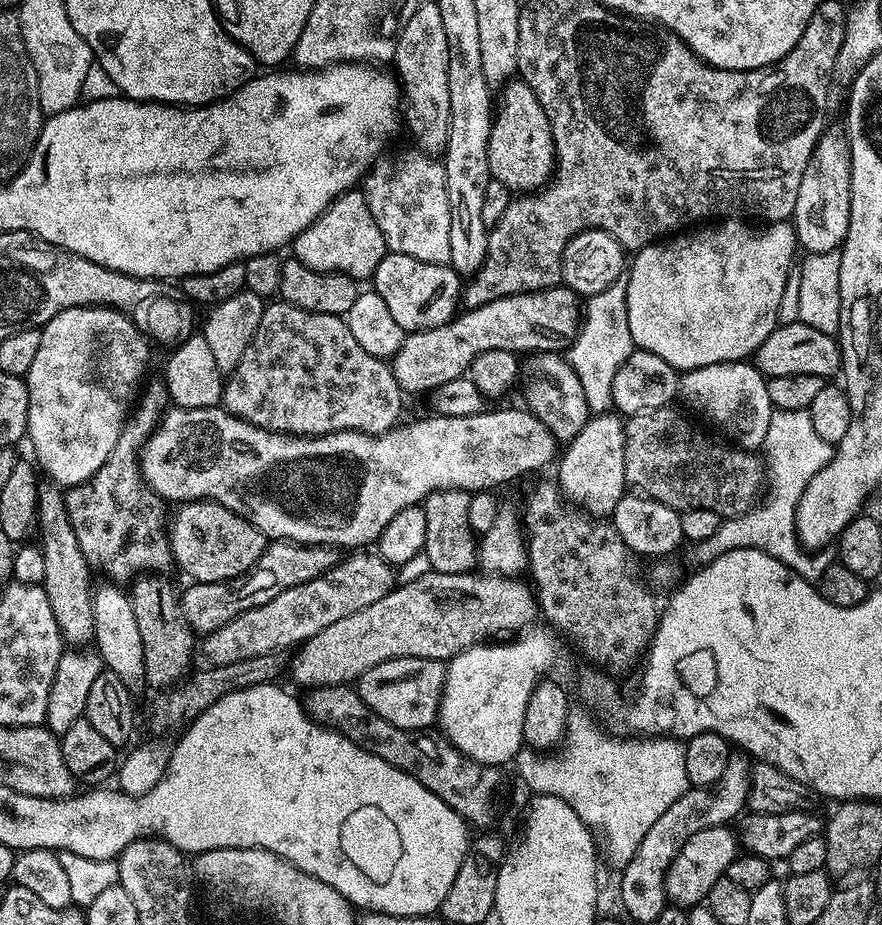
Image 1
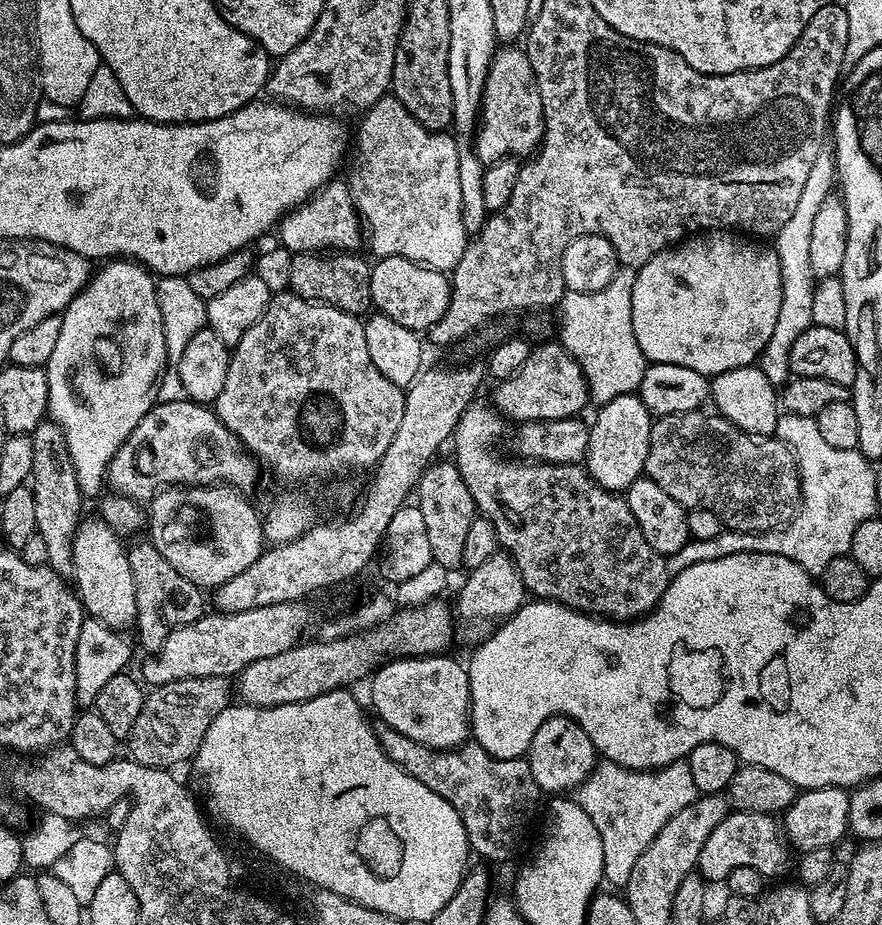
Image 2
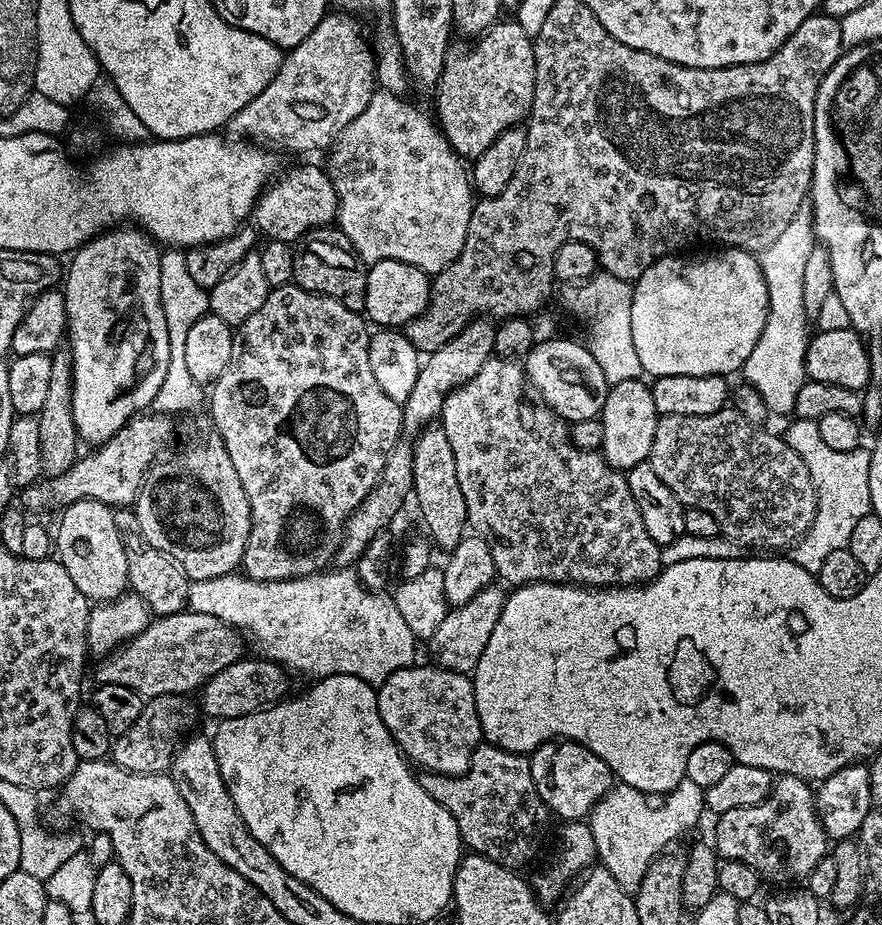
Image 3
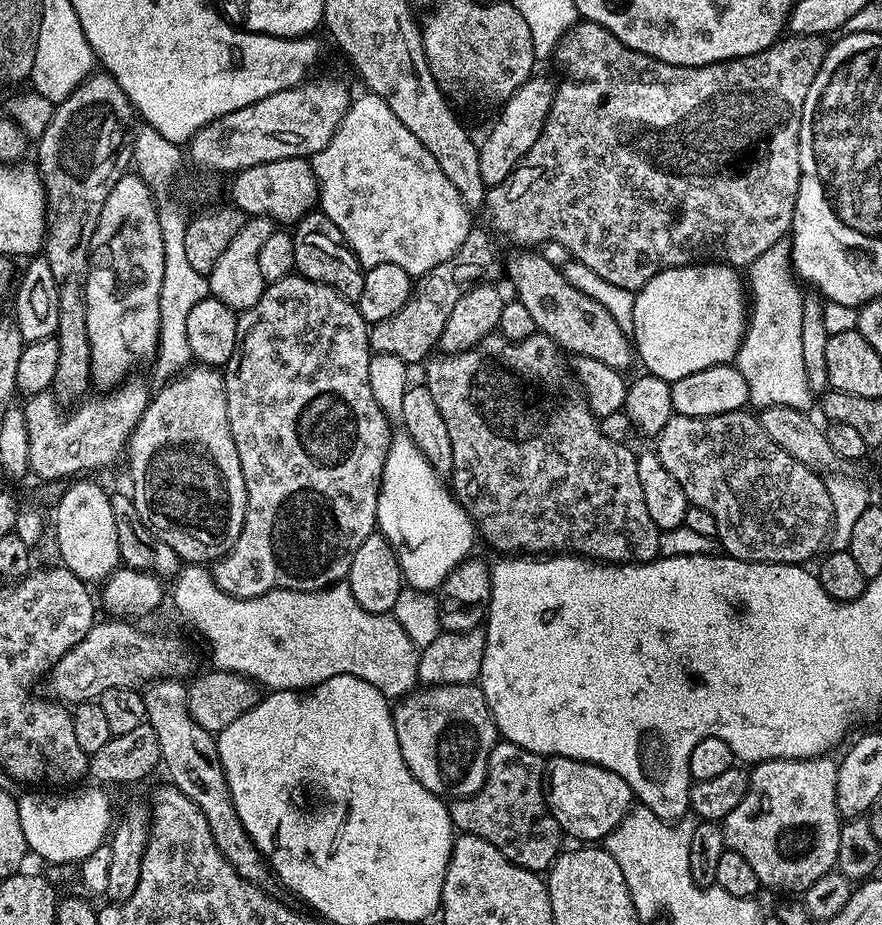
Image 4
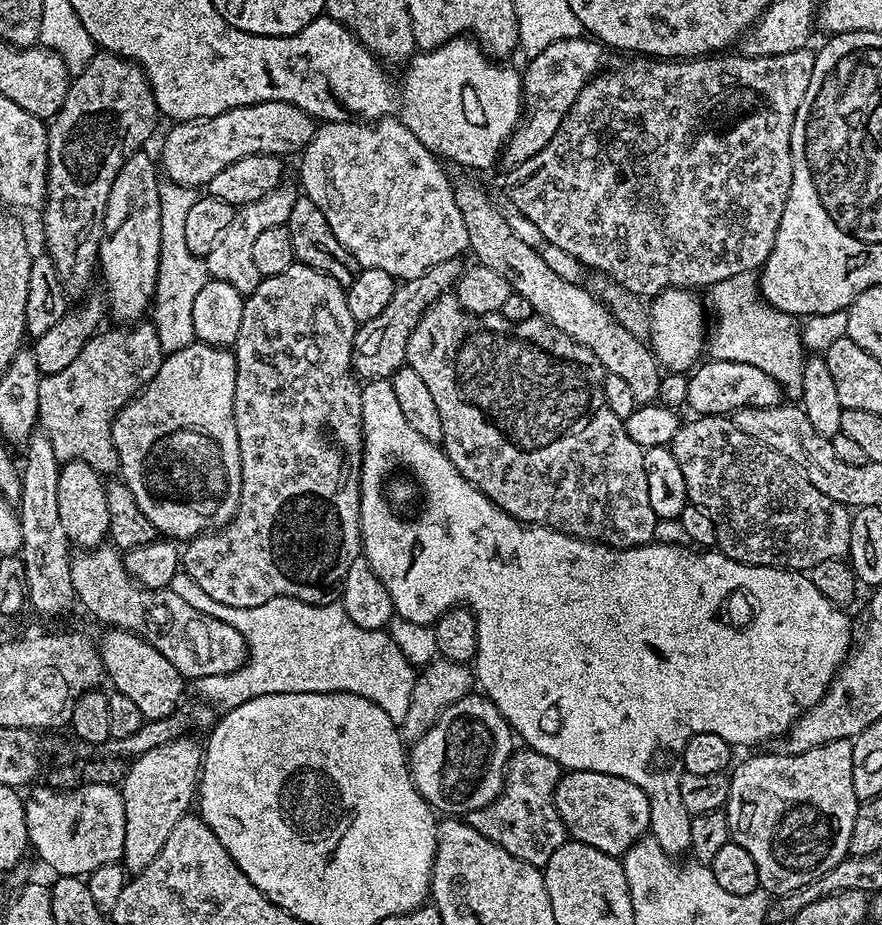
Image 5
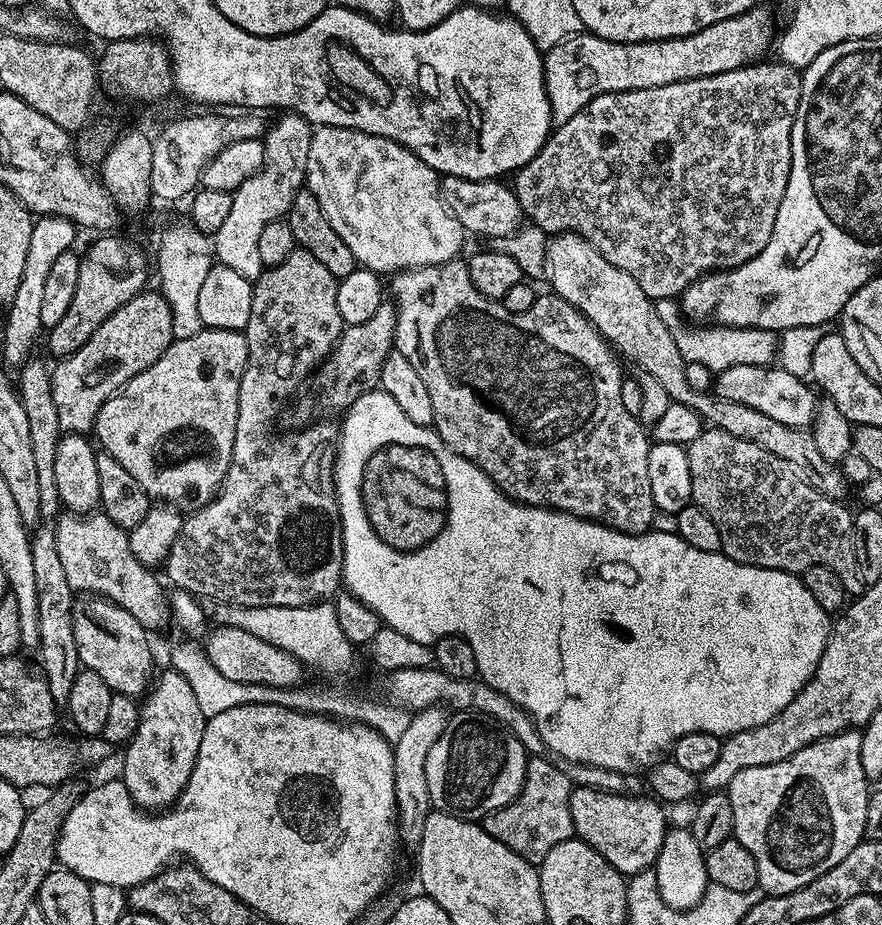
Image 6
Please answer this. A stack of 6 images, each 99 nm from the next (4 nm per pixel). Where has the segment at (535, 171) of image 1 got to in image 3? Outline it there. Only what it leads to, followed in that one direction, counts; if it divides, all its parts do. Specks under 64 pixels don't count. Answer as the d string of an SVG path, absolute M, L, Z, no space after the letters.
M504 18L492 24L475 37L473 48L464 44L449 43L448 53L440 80L434 89L436 95L436 114L438 127L447 138L453 152L465 161L471 162L508 128L523 125L528 119L534 102L534 86L536 85L536 63L534 62L533 37L522 30L515 19Z

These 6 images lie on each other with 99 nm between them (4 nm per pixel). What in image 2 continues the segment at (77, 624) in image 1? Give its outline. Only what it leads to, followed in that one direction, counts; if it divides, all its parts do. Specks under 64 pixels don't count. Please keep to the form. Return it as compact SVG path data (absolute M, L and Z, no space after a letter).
M45 422L31 432L32 437L32 475L30 487L35 507L36 535L46 542L47 566L60 577L72 574L72 543L76 526L82 519L80 500L82 493L76 477L74 464L70 462L70 452L62 430L57 424Z

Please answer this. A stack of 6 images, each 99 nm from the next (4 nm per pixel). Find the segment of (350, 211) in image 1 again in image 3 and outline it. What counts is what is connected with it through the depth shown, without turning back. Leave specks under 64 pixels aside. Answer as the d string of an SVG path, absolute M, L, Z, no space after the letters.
M300 164L278 180L265 187L252 210L251 219L261 237L292 244L312 229L329 227L336 220L336 191L321 165Z

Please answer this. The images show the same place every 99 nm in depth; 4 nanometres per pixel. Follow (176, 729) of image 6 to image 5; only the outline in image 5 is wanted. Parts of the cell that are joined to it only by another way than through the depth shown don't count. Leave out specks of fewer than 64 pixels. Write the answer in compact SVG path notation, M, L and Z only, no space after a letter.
M180 736L177 740L168 740L165 744L145 747L140 755L127 765L118 796L122 801L122 819L124 822L124 854L122 867L129 877L140 876L150 862L166 846L170 830L182 817L189 815L194 797L198 792L198 777L202 763L201 741Z

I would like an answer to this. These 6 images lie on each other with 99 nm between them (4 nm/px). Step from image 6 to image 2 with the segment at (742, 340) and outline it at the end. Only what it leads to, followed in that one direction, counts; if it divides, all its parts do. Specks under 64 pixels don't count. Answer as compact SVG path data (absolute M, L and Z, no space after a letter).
M831 149L822 150L825 155L824 166L820 168L814 163L810 168L809 177L802 188L801 197L794 201L794 212L790 219L782 226L782 230L774 237L774 251L779 259L779 268L782 270L782 306L778 312L777 325L770 342L761 352L758 367L766 374L767 380L774 386L783 385L790 376L789 373L789 350L799 334L805 332L812 324L813 314L813 289L815 288L815 275L810 268L809 241L811 229L814 225L818 208L827 197L827 190L835 185L835 153Z

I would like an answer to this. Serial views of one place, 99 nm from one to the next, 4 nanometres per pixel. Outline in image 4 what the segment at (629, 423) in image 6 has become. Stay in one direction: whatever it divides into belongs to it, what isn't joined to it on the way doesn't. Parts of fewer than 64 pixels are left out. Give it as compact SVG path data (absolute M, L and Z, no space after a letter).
M493 334L482 338L482 342L478 342L470 350L436 354L427 361L426 386L446 422L450 446L454 446L450 487L456 501L468 511L469 518L475 522L479 535L483 539L485 536L500 554L571 554L587 556L589 560L599 560L605 564L648 564L660 556L658 538L661 529L654 526L654 518L650 518L650 513L646 510L646 498L642 498L642 486L638 482L636 465L637 453L631 452L627 443L611 440L606 438L606 434L602 434L595 411L587 399L583 400L583 396L586 396L585 389L578 383L575 375L568 376L564 359L565 353L546 335L537 334L521 340L507 340L505 336Z

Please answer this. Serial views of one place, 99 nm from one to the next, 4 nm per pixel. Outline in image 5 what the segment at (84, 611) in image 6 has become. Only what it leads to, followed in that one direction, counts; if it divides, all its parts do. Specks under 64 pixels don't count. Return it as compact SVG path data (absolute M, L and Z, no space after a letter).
M108 628L105 633L104 637L99 637L98 647L107 683L112 683L115 691L126 694L126 698L134 701L138 710L142 710L145 721L152 722L170 715L184 696L186 678L142 637L120 628Z

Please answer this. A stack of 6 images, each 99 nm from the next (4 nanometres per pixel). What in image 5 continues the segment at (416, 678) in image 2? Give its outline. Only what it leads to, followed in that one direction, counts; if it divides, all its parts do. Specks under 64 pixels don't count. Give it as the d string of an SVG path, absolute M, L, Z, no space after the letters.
M483 694L466 695L454 702L454 706L446 706L438 722L434 722L434 726L430 726L430 730L426 730L426 734L422 734L422 738L418 738L411 745L412 781L416 783L416 789L420 791L424 801L431 804L437 813L447 814L452 818L467 817L469 812L478 810L498 798L504 785L508 759L514 751L512 740L514 741L513 730L502 718L498 706L494 706L492 700Z

